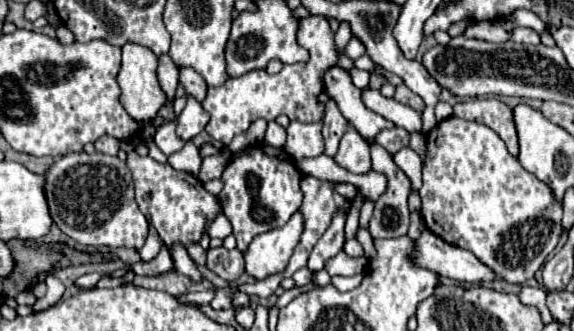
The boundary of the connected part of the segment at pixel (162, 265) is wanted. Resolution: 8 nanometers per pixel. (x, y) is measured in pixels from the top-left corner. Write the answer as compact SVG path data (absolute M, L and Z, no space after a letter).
M162 247L162 251L148 263L140 261L136 265L132 265L132 271L136 275L160 275L164 271L172 269L172 257L170 257L170 251L166 247Z

